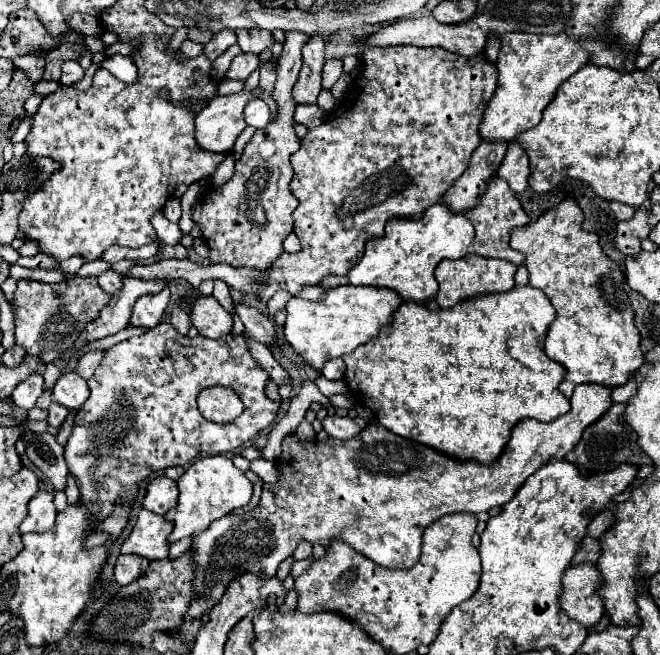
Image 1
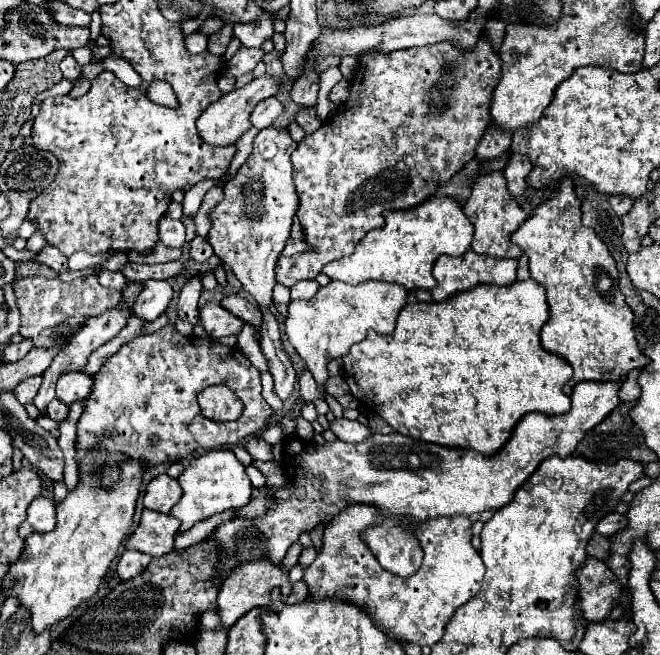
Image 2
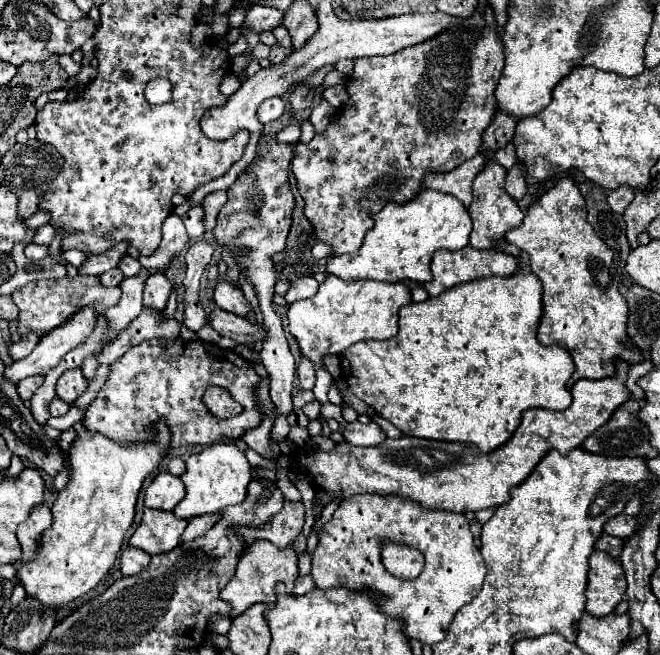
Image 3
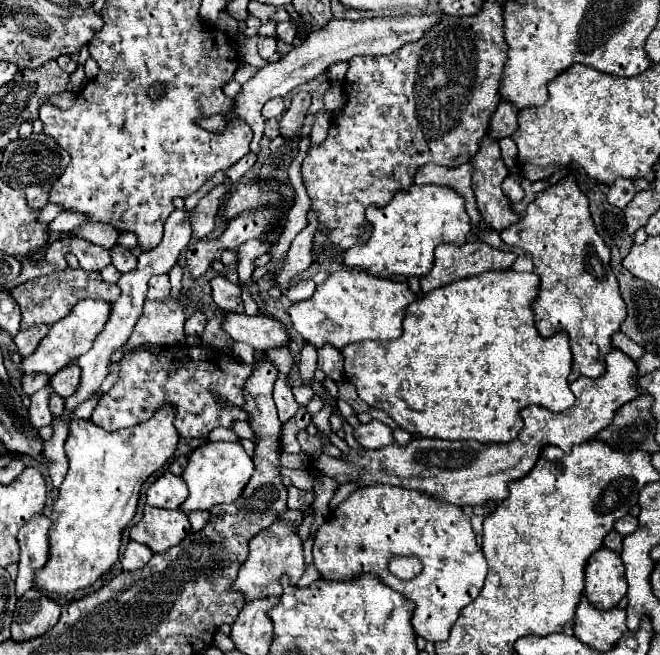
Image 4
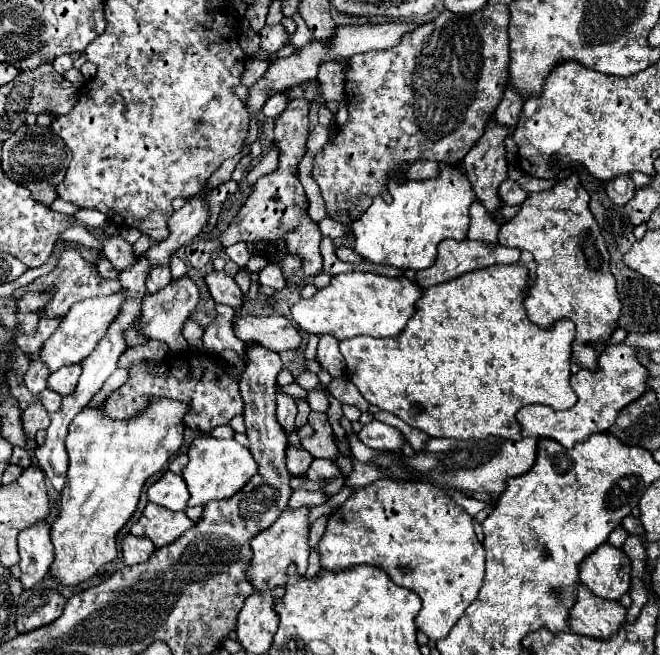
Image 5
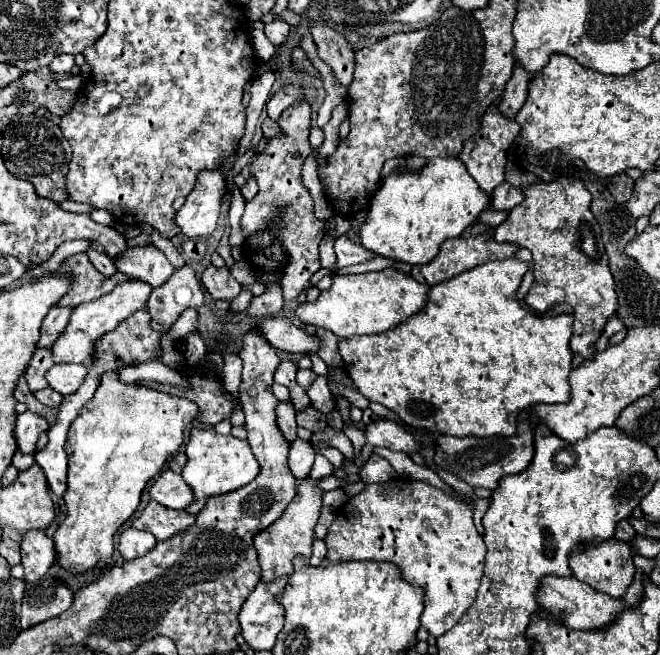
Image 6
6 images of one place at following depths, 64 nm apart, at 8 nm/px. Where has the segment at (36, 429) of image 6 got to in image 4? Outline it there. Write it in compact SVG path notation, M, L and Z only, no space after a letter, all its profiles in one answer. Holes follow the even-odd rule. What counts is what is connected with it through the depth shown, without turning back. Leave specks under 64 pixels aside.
M50 382L38 390L32 398L30 398L30 408L28 408L28 414L30 414L30 420L32 420L32 426L40 428L40 426L48 426L52 422L52 412L48 410L48 398L52 394L52 386Z

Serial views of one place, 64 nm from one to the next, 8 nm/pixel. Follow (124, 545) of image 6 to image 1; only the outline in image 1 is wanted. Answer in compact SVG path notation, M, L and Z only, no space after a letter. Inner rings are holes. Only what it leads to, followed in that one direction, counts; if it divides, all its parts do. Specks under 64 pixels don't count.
M120 556L114 566L114 578L120 586L126 586L138 580L140 576L144 576L146 568L148 568L148 560L144 560L142 556Z

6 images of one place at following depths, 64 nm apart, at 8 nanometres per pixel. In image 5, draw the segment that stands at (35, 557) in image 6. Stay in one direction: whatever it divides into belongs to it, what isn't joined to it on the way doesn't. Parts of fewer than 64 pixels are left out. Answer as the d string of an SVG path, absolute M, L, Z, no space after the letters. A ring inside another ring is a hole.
M36 522L18 534L20 548L20 582L28 590L40 582L54 560L54 546L50 542L50 526L46 522Z

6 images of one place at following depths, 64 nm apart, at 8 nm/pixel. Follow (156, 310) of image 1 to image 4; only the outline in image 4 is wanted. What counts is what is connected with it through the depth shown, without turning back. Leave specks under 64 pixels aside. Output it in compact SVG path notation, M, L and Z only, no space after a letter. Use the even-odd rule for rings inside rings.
M160 274L160 276L152 276L148 282L148 300L166 300L170 292L170 282L168 282L168 274Z

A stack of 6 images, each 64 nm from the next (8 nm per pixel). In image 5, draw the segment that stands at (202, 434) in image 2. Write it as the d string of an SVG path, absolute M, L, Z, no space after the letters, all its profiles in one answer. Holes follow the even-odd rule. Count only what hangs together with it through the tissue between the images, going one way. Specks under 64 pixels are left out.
M186 350L186 352L170 352L162 362L142 360L130 366L130 378L124 386L114 390L104 400L104 414L112 420L130 420L142 410L146 410L152 398L172 398L188 404L188 412L182 418L184 428L210 432L214 426L228 424L234 416L240 416L244 410L244 402L238 390L240 376L232 376L228 364L218 354Z

